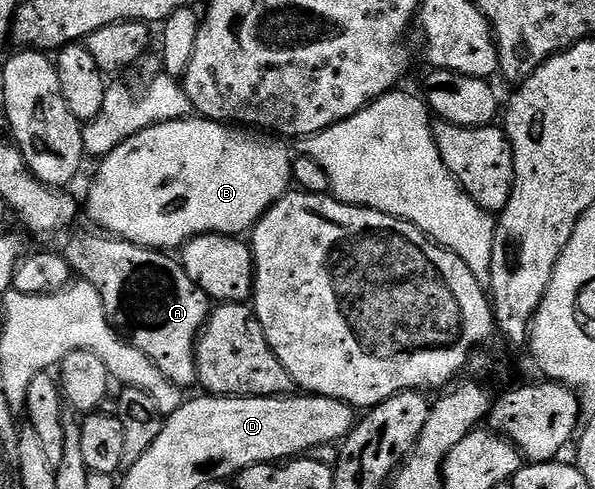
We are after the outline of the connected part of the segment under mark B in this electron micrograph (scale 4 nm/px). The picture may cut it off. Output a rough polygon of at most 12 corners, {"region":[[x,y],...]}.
{"region":[[202,117],[102,156],[96,228],[242,236],[292,190],[284,140]]}

